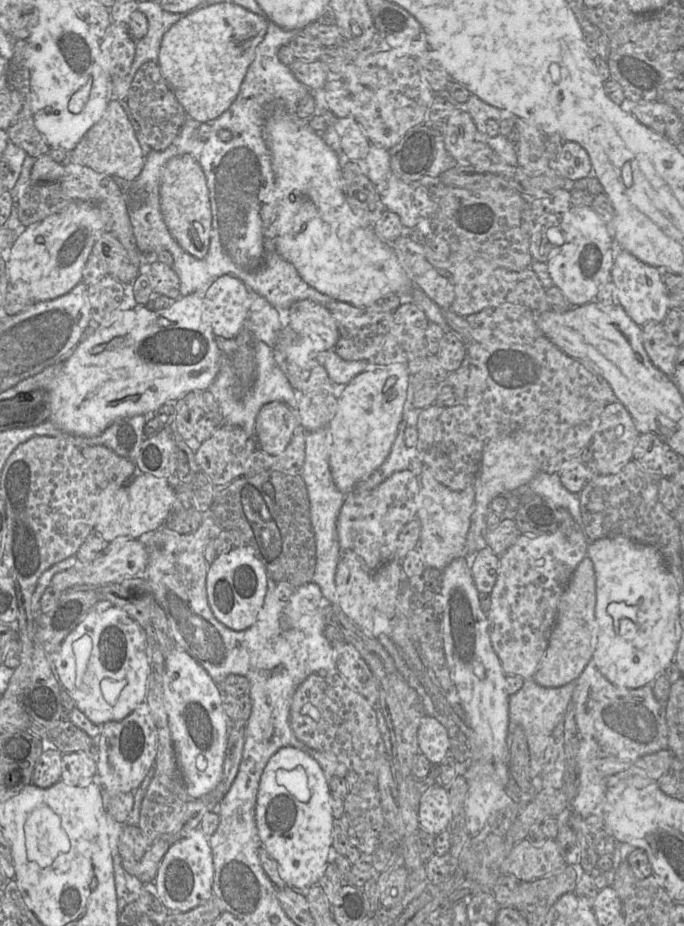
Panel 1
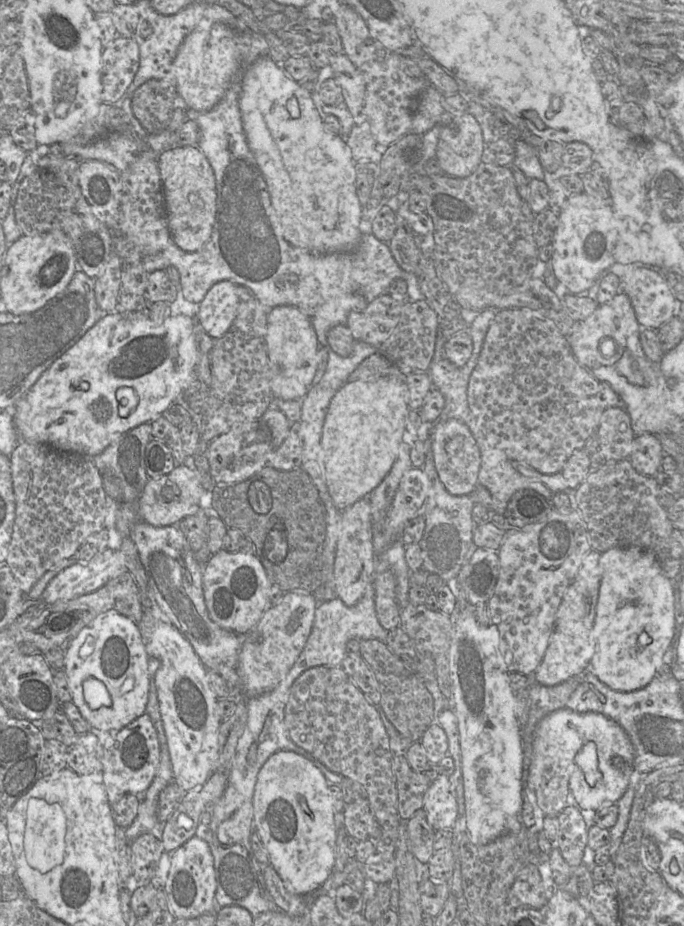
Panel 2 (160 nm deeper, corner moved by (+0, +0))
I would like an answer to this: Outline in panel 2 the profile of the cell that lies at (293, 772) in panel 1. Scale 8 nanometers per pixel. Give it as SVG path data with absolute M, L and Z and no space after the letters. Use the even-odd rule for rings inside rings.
M288 750L273 753L260 768L253 794L254 831L265 847L270 865L280 876L285 888L299 896L311 895L334 871L336 825L333 800L328 780L322 772L304 756ZM303 796L311 814L301 807L298 797Z

